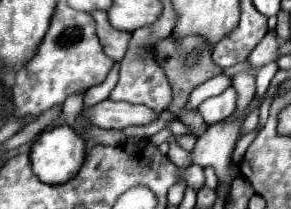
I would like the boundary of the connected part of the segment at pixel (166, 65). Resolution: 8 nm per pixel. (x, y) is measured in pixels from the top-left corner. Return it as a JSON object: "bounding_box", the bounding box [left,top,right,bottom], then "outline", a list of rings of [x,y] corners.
{"bounding_box":[155,36,221,136],"outline":[[[169,36],[169,38],[161,40],[161,42],[155,46],[155,50],[157,50],[157,52],[155,52],[157,62],[159,62],[161,68],[165,70],[167,78],[169,78],[169,84],[171,84],[171,88],[173,88],[173,102],[171,102],[169,110],[175,112],[177,118],[179,118],[185,126],[189,126],[191,132],[195,132],[195,136],[201,136],[201,134],[207,130],[207,124],[203,122],[203,118],[201,118],[197,112],[185,110],[185,102],[187,102],[191,90],[193,90],[197,84],[203,84],[205,80],[209,80],[209,78],[213,78],[213,76],[219,76],[219,74],[221,74],[221,68],[211,60],[211,50],[209,50],[207,46],[203,46],[201,52],[197,52],[197,54],[199,54],[199,62],[197,62],[197,64],[185,66],[185,56],[191,54],[191,40],[189,40],[189,38],[183,38],[181,42],[175,42],[175,40]]]}

